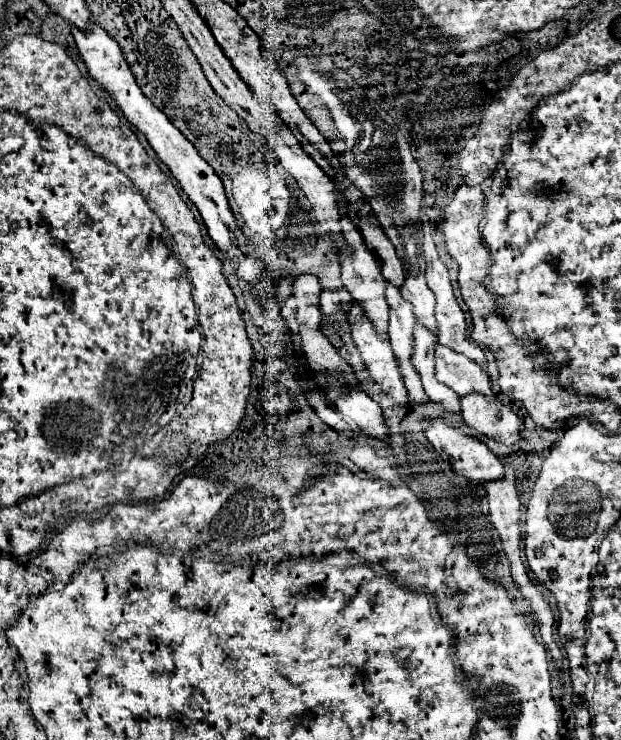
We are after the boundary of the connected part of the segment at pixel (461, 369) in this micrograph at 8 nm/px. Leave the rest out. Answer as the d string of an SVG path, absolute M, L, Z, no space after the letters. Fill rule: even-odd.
M437 346L435 350L435 362L437 362L437 380L453 388L459 396L465 394L485 394L485 398L495 400L495 392L491 388L491 380L487 372L471 362L469 358L445 348Z

